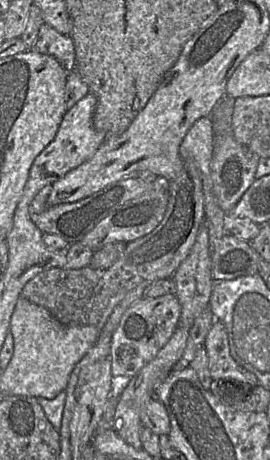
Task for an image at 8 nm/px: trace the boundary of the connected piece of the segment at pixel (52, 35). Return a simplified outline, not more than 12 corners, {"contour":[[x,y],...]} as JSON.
{"contour":[[44,23],[33,45],[54,57],[69,73],[75,70],[70,35]]}

